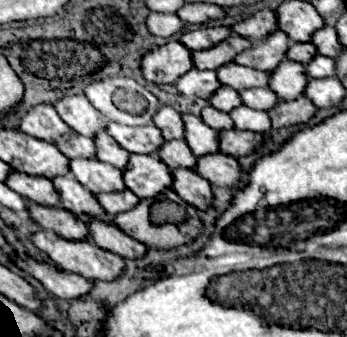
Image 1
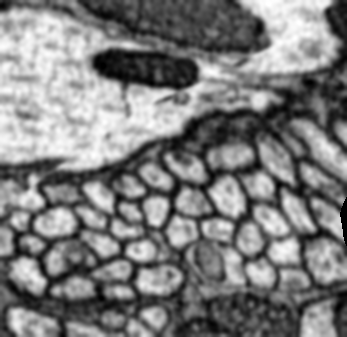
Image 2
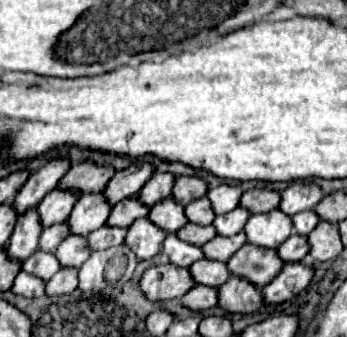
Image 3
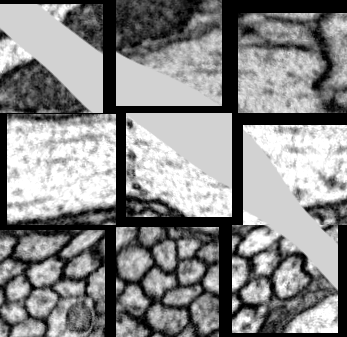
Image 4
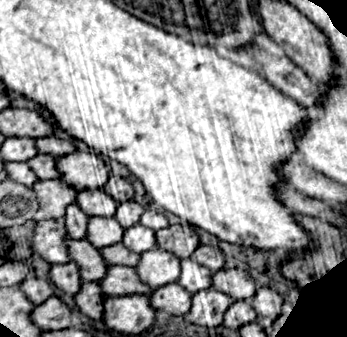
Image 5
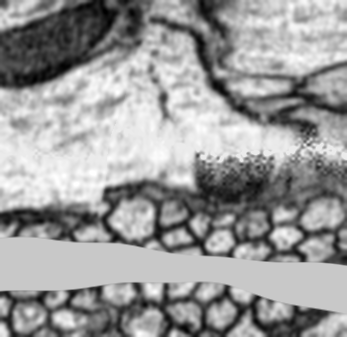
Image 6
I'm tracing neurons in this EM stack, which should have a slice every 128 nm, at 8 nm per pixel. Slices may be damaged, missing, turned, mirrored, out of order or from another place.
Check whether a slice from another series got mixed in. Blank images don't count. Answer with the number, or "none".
none

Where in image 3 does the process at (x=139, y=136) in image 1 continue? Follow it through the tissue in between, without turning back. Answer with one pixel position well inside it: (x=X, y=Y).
(x=104, y=238)

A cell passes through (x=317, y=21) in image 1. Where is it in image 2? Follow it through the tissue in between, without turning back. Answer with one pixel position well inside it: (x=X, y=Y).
(x=25, y=272)

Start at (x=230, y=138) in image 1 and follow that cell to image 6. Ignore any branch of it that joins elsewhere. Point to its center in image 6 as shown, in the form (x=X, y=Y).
(x=172, y=212)

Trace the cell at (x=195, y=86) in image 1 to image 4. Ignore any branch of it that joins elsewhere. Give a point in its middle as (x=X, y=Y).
(x=134, y=300)

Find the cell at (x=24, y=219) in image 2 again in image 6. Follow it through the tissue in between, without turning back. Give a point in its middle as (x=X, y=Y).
(x=285, y=237)

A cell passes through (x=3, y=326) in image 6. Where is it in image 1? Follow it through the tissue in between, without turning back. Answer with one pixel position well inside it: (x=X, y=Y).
(x=76, y=197)

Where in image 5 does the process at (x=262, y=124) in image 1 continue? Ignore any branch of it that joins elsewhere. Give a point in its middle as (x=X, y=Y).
(x=155, y=221)

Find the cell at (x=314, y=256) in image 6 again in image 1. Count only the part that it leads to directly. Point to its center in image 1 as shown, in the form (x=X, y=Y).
(x=327, y=41)

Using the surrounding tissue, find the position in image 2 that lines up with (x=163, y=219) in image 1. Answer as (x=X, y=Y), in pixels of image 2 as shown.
(x=207, y=126)

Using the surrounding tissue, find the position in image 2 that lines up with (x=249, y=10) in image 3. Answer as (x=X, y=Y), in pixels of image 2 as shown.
(x=108, y=4)

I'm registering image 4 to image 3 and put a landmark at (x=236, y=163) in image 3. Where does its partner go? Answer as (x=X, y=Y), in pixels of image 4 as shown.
(x=221, y=201)

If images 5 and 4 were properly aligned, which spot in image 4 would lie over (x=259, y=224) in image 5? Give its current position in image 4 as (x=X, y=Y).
(x=310, y=176)

